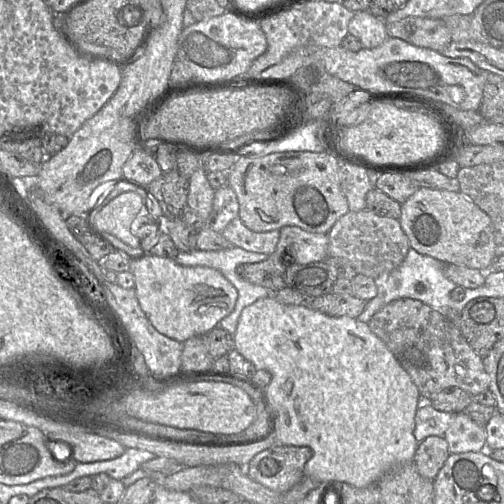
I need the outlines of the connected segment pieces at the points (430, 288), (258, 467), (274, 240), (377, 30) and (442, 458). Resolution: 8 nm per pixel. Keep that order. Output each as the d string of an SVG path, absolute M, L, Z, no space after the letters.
M410 247L404 261L400 266L389 273L381 274L376 279L373 279L377 286L377 295L372 300L367 302L364 311L359 315L357 319L364 323L369 323L373 315L381 310L384 306L388 305L392 301L403 298L419 300L447 318L447 311L452 311L449 308L451 298L450 294L457 287L457 285L444 276L444 266L446 264L451 263L444 263L430 256L422 255Z
M279 445L256 454L245 470L254 481L285 493L304 477L304 467L312 455L307 446Z
M239 217L231 220L221 235L234 246L267 255L273 254L279 241L279 230L253 232L242 223Z
M367 10L354 12L348 24L348 33L360 40L363 48L367 49L380 46L388 38L385 22Z
M429 436L418 444L413 463L422 477L433 481L449 455L445 438Z

